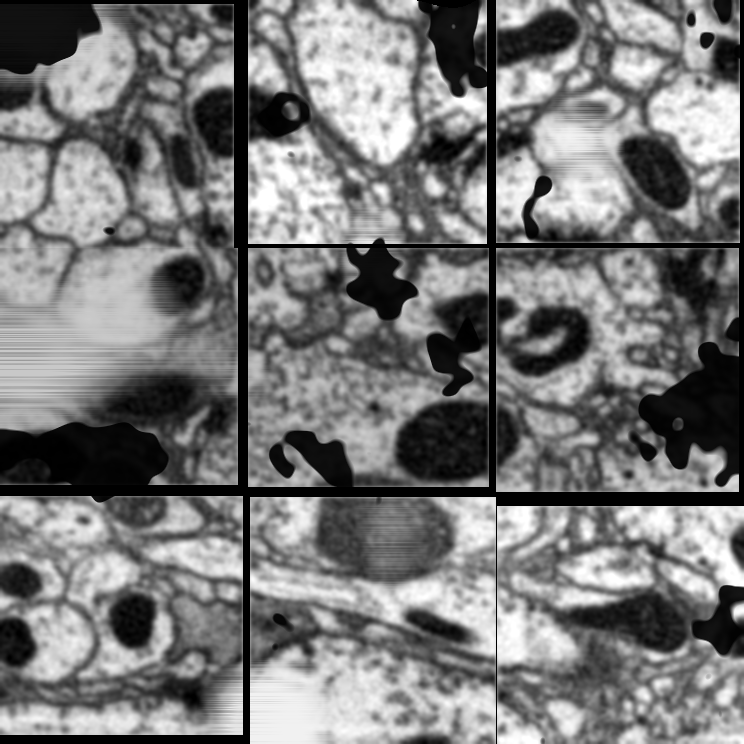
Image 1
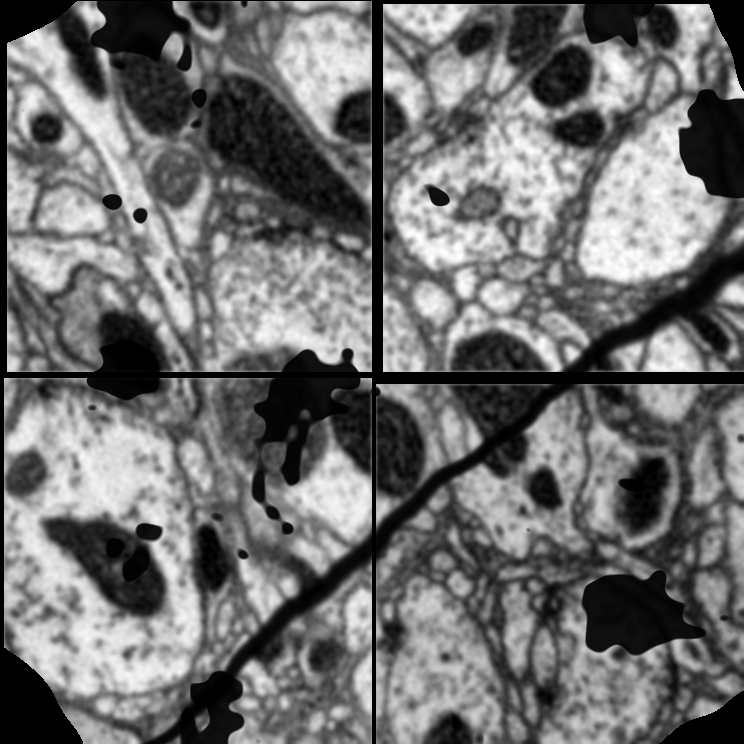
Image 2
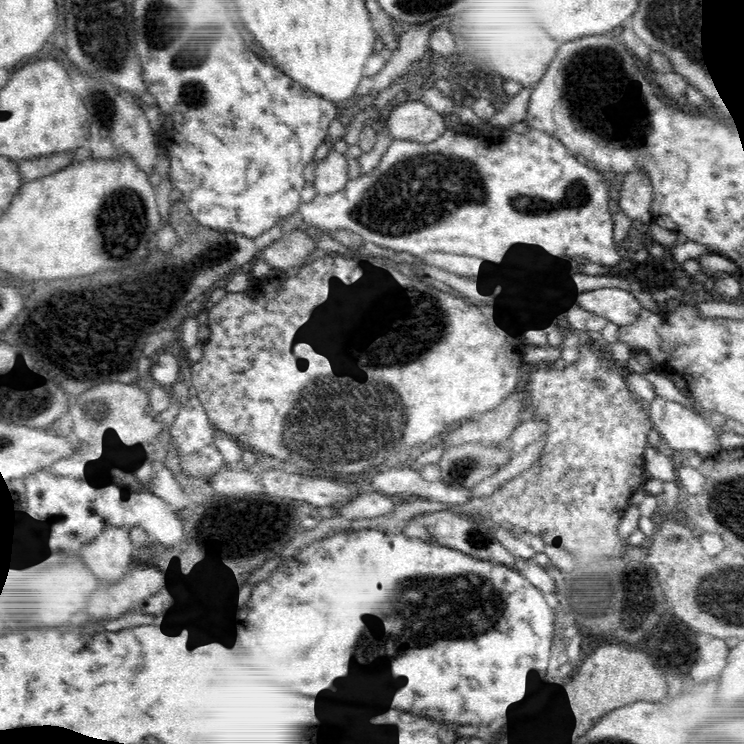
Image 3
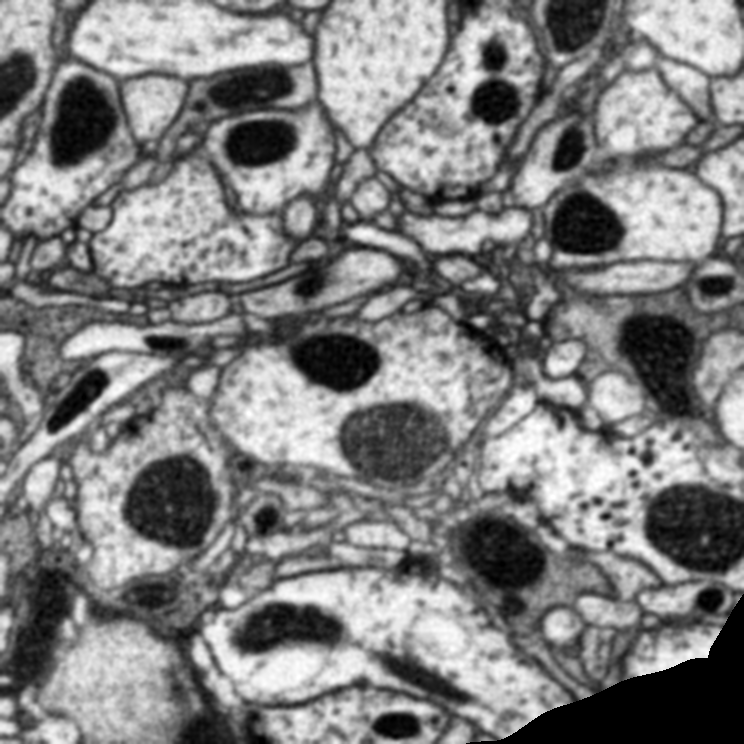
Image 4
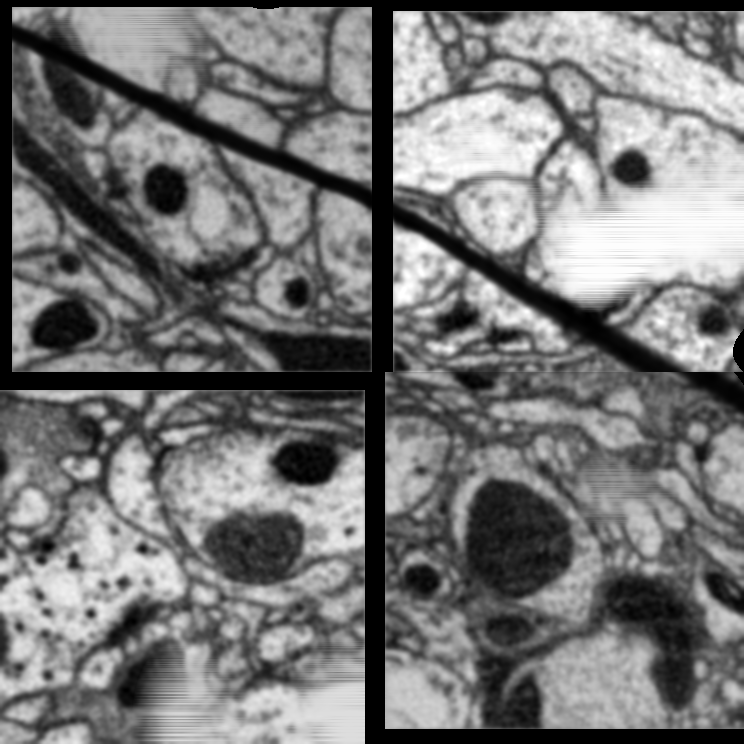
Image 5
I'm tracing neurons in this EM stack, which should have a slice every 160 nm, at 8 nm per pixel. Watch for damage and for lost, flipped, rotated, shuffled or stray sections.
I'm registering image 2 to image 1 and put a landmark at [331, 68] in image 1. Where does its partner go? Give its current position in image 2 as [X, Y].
[670, 152]

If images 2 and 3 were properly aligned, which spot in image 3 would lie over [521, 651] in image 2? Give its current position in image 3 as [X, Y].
[702, 269]

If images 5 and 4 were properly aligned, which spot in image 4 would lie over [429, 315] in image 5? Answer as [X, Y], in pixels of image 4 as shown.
[245, 244]

